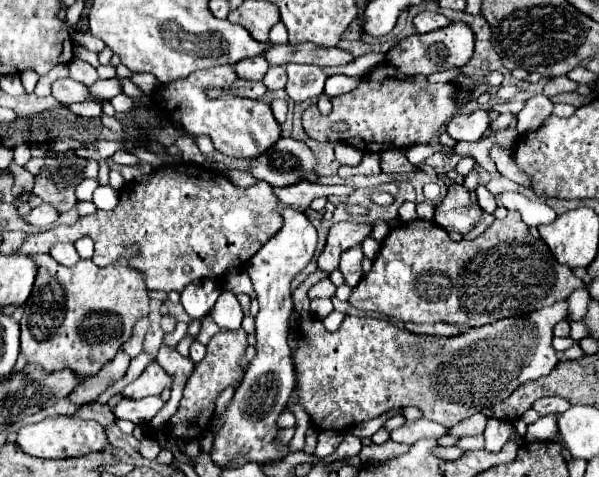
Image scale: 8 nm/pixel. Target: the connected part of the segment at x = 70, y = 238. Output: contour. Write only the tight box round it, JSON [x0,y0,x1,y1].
[18,164,288,292]

